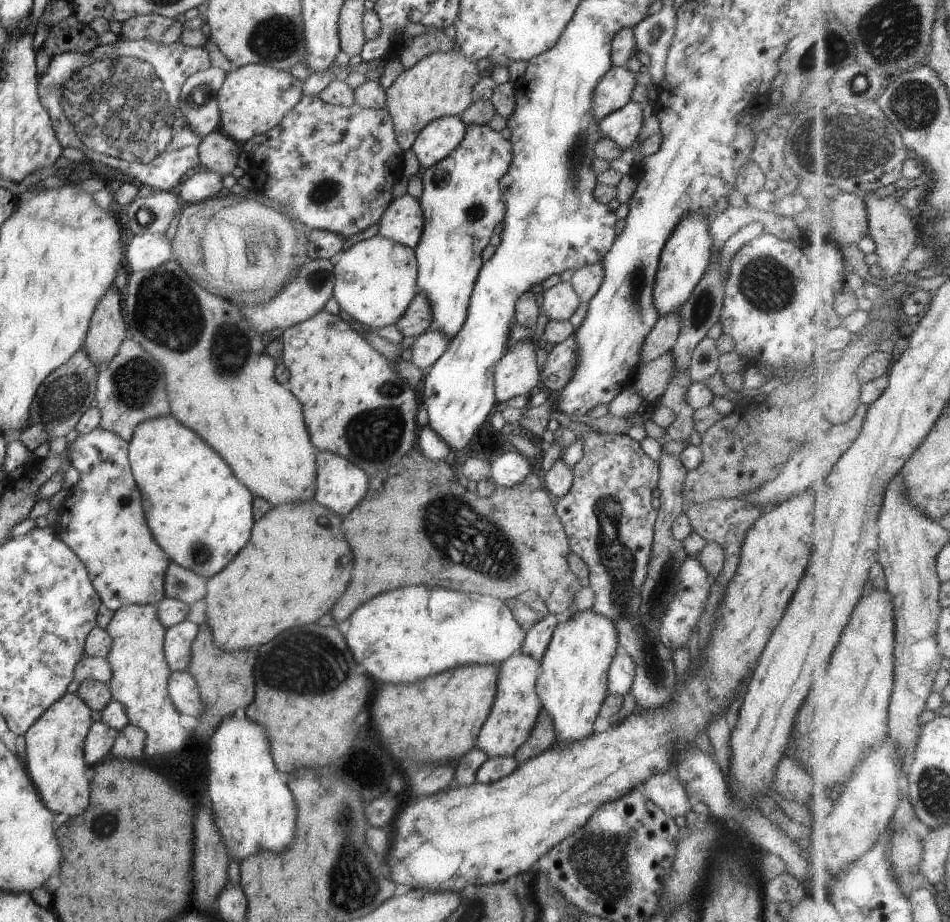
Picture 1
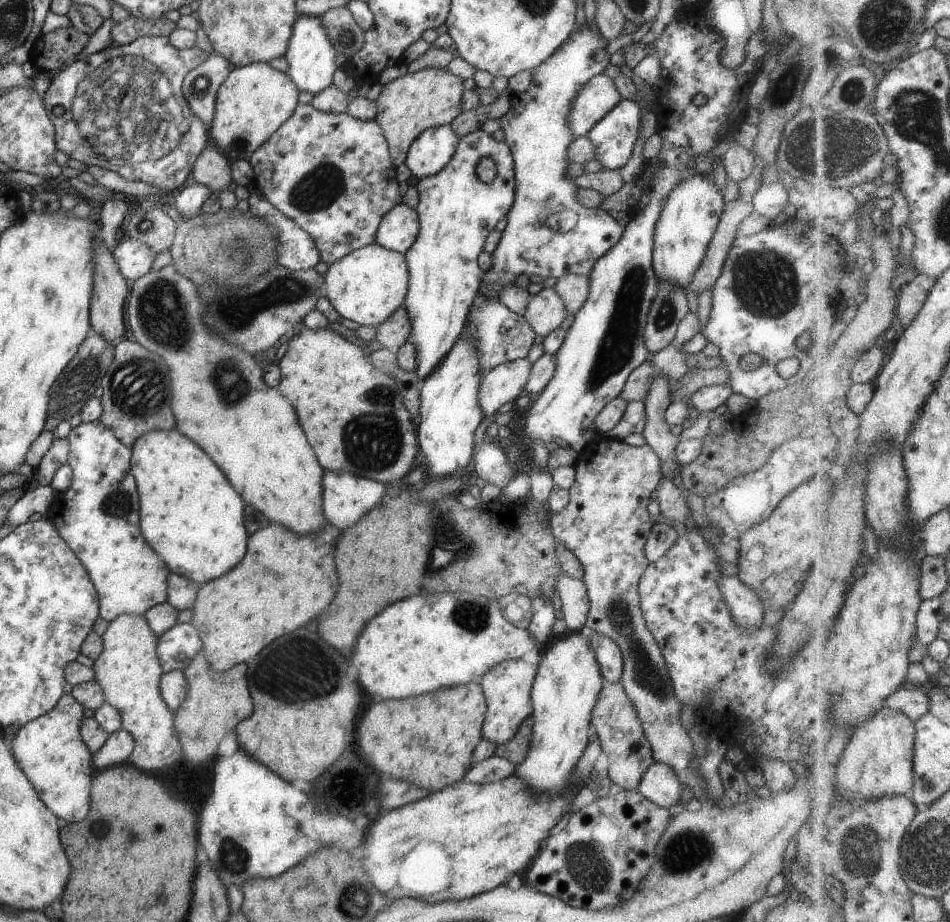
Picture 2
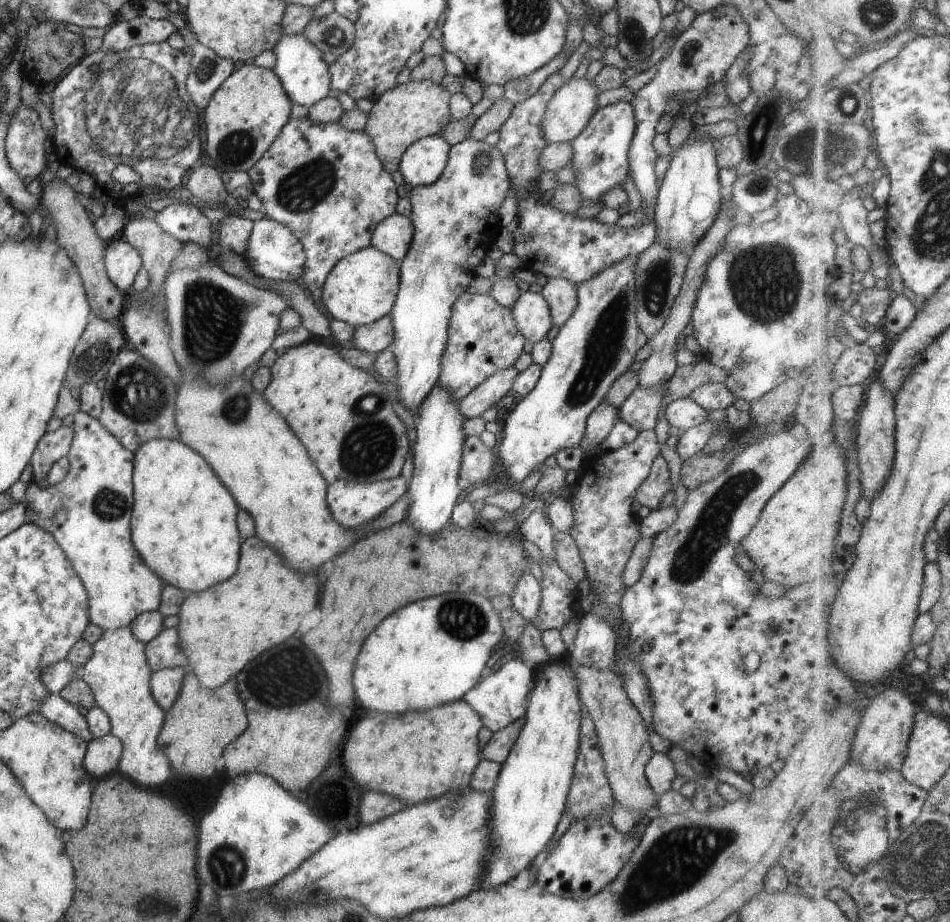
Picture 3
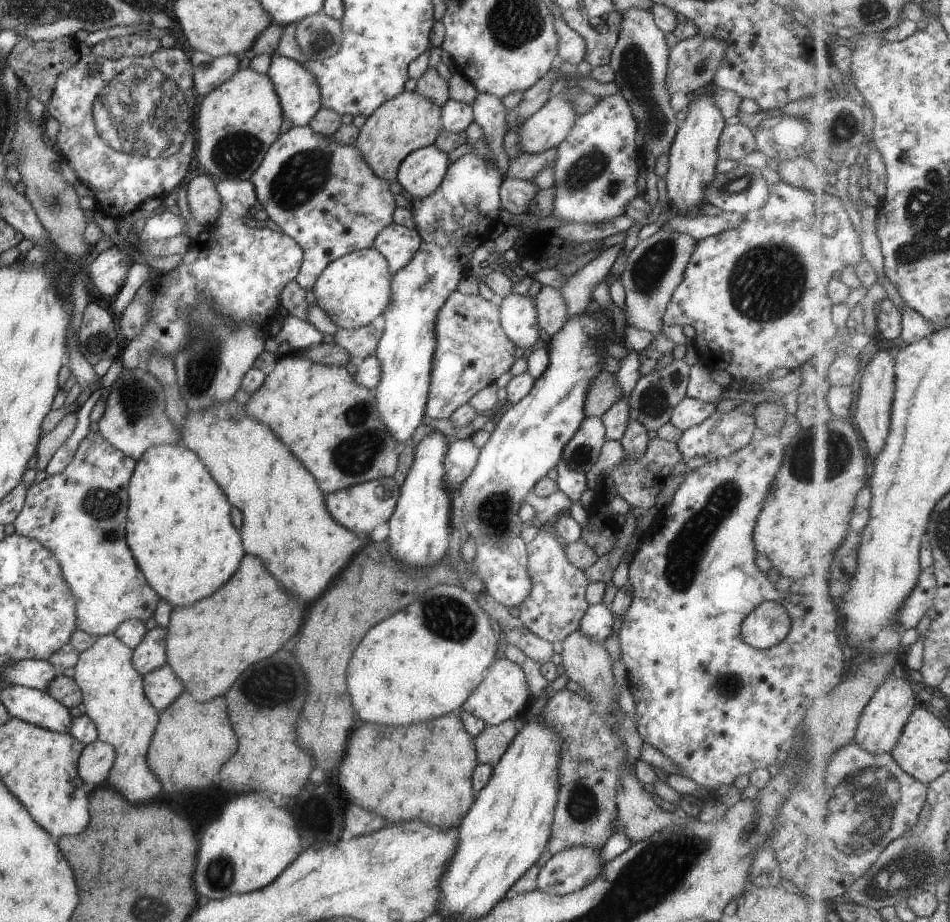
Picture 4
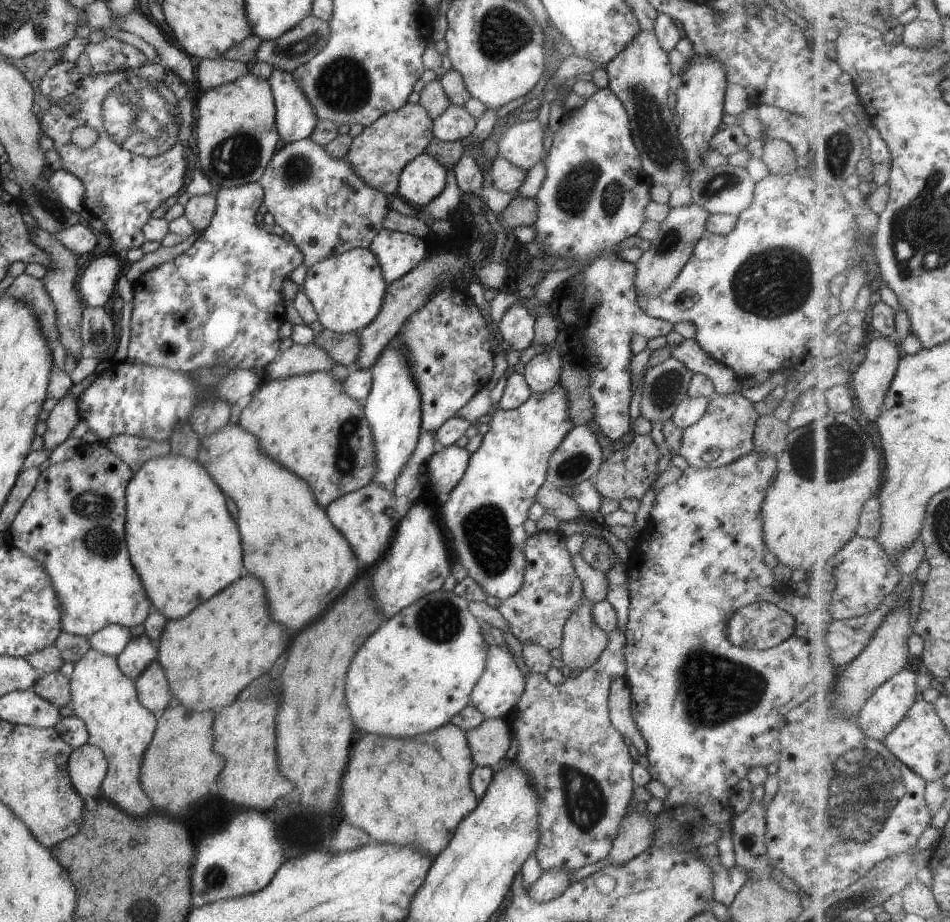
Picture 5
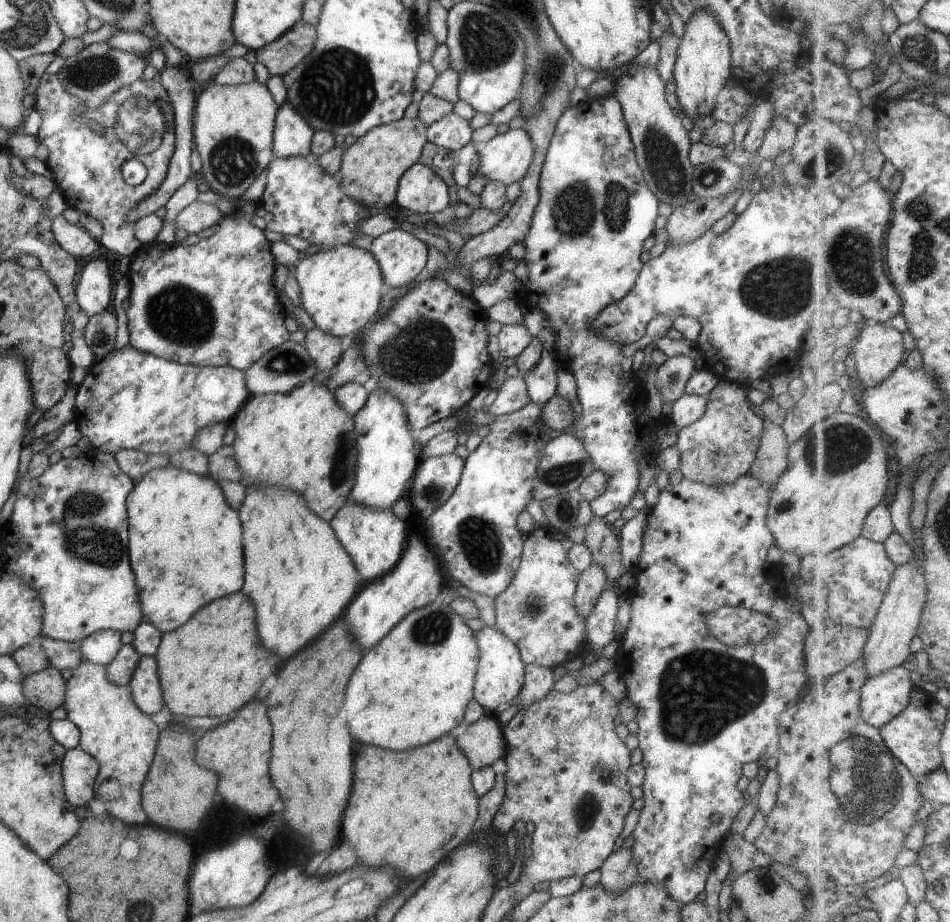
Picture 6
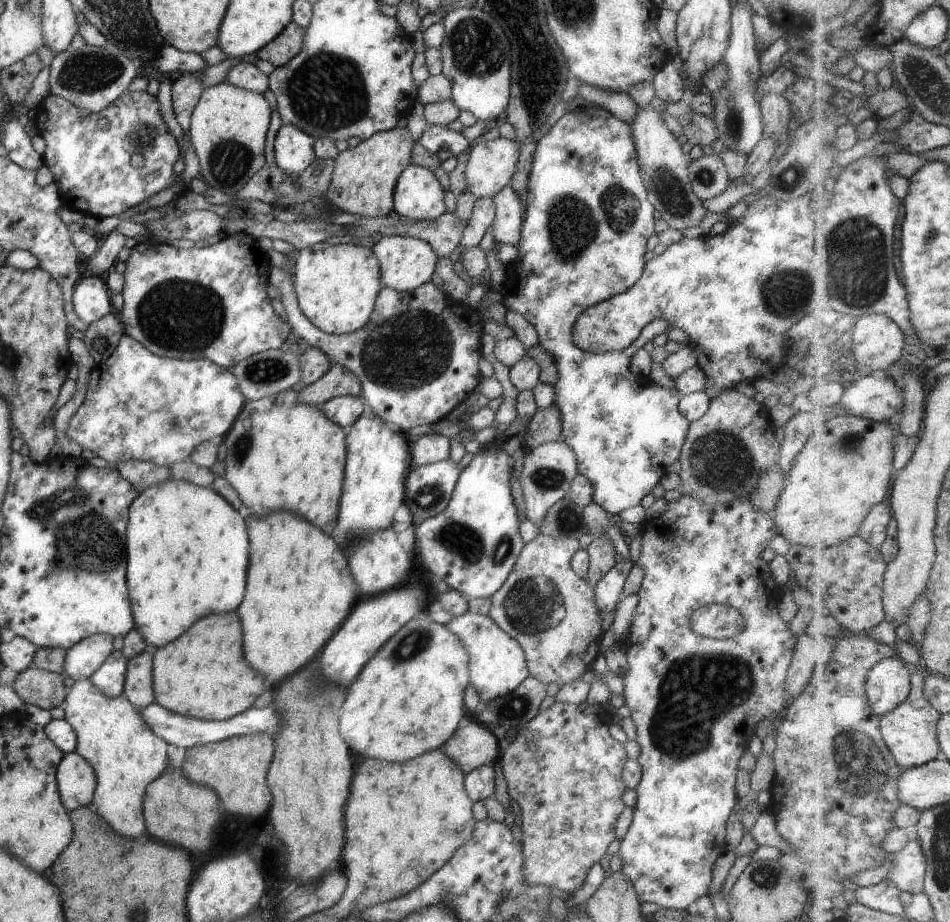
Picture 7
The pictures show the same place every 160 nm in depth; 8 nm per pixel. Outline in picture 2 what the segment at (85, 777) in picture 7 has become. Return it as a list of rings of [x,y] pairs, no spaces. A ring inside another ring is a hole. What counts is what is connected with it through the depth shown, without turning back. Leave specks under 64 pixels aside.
[[[120,728],[118,731],[112,732],[101,748],[98,748],[98,751],[92,756],[91,767],[93,770],[101,770],[125,763],[133,747],[132,734]]]

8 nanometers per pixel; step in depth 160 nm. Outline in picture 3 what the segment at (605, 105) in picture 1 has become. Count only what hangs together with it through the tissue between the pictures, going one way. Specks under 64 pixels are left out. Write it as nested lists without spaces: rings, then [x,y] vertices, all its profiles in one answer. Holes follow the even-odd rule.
[[[582,77],[567,81],[547,103],[543,118],[540,122],[542,137],[548,143],[570,142],[585,128],[590,116],[599,108],[596,103],[597,95],[601,91],[595,87],[592,79]]]

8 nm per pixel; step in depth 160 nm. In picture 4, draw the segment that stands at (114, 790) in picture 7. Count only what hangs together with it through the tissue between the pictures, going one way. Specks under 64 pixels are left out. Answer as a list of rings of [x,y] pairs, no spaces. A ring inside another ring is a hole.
[[[113,633],[98,636],[89,648],[78,654],[72,680],[80,688],[82,699],[79,707],[93,721],[98,732],[97,740],[114,748],[115,758],[106,779],[119,795],[136,805],[160,799],[162,786],[146,761],[159,712],[145,698],[142,676],[130,662],[131,653],[132,649],[117,640]]]

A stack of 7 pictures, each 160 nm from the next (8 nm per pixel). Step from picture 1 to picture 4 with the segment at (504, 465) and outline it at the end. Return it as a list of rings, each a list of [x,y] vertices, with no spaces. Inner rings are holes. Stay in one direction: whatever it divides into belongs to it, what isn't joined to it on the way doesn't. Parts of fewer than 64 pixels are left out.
[[[468,437],[455,439],[449,444],[443,459],[443,481],[446,484],[461,484],[473,470],[479,449]]]

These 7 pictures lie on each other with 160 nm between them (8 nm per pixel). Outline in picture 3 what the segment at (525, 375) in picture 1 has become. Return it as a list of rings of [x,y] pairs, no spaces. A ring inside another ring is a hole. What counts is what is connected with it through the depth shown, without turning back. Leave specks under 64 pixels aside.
[[[513,365],[493,371],[493,374],[490,374],[483,382],[473,387],[473,390],[458,400],[459,413],[465,419],[479,417],[487,408],[493,406],[495,400],[499,400],[502,396],[510,393],[511,385],[517,373]]]

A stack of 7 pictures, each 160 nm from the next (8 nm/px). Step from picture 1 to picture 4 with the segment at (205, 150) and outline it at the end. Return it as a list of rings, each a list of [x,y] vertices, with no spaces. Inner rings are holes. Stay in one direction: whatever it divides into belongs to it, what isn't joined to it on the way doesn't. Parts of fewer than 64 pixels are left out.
[[[199,174],[186,187],[187,209],[199,225],[207,227],[219,216],[221,200],[207,174]]]

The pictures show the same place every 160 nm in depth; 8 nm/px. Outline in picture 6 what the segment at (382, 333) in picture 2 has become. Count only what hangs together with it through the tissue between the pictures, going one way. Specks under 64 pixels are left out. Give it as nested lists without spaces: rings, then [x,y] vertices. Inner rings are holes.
[[[317,327],[306,331],[304,337],[304,347],[313,364],[316,364],[317,371],[329,371],[334,364],[337,364],[345,345],[343,338],[325,334]]]

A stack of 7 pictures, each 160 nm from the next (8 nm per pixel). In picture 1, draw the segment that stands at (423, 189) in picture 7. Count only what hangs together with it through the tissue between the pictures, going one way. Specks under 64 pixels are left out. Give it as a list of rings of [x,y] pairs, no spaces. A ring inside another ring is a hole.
[[[445,115],[421,127],[410,146],[419,166],[427,168],[445,158],[463,138],[464,127],[460,115]]]

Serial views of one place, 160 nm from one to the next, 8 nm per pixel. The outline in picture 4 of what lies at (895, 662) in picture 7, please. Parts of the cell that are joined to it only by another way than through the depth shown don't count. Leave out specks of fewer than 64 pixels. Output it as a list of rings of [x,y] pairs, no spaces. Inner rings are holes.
[[[893,678],[887,681],[877,690],[872,702],[865,708],[864,717],[860,719],[860,729],[856,740],[859,746],[871,754],[891,754],[896,750],[897,742],[900,742],[901,734],[904,734],[905,726],[908,726],[917,706],[917,698],[913,692],[913,686],[903,678]]]

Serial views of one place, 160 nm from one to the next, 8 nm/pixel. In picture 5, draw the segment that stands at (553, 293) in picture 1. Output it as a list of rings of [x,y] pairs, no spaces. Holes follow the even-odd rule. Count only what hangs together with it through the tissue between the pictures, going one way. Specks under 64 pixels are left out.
[[[521,304],[508,306],[496,326],[499,338],[512,350],[525,350],[534,337],[534,317]]]

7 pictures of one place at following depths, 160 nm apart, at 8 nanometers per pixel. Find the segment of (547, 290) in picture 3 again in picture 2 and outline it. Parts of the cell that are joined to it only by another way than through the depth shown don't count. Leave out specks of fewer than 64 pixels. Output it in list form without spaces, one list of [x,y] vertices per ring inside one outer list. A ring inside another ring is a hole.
[[[564,274],[556,280],[553,288],[561,297],[566,314],[574,315],[587,298],[588,275]]]

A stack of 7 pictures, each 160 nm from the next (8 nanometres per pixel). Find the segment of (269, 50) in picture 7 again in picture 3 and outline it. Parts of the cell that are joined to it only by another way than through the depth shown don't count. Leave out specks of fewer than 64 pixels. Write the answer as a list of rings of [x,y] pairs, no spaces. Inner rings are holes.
[[[331,11],[309,20],[302,33],[322,54],[329,52],[338,57],[353,44],[354,24],[337,11]]]

